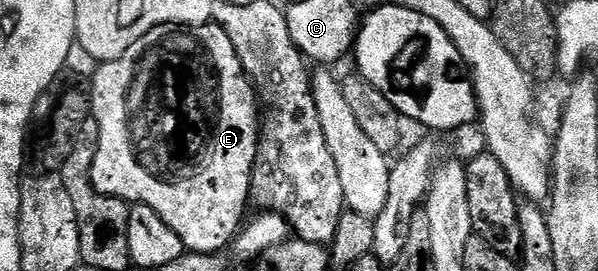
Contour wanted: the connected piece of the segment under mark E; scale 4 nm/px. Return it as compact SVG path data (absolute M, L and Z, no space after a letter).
M215 22L207 24L163 24L150 34L138 38L126 54L122 54L117 60L106 60L99 65L96 75L90 80L90 95L92 98L92 116L98 122L100 141L98 142L98 154L94 158L92 167L92 181L94 186L102 194L117 196L119 200L127 200L129 205L145 204L150 206L182 238L185 249L188 252L210 252L220 254L224 247L235 241L242 225L245 223L244 211L250 208L250 193L252 190L252 167L256 161L256 151L260 145L261 117L258 115L258 97L256 89L248 75L244 73L244 64L238 58L234 50L234 42Z

